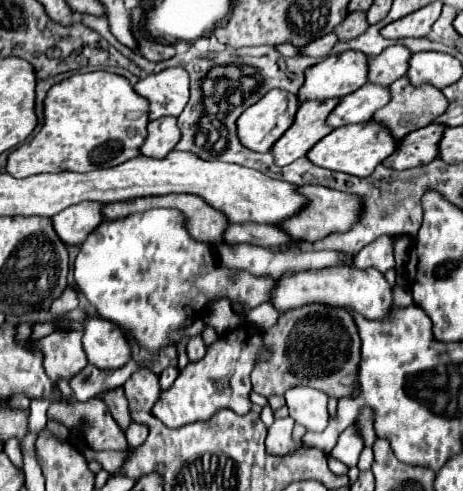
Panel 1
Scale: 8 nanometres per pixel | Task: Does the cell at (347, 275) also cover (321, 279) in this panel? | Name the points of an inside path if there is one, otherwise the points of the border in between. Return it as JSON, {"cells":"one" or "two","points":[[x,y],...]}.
{"cells":"one","points":[[334,277]]}

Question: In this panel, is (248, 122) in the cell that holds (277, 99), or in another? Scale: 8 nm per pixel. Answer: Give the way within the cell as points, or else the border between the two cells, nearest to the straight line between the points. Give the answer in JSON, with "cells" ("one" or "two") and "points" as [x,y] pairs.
{"cells":"one","points":[[252,115]]}

